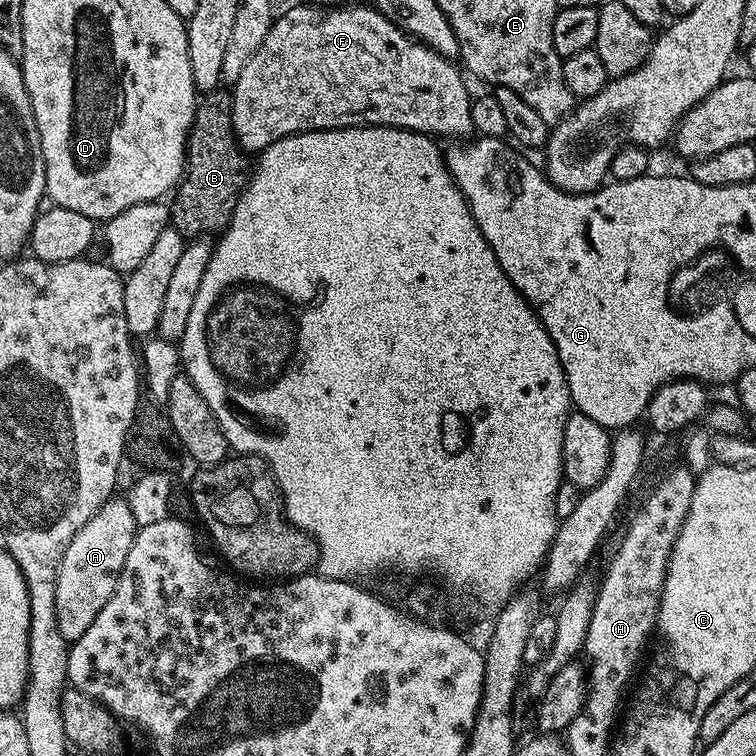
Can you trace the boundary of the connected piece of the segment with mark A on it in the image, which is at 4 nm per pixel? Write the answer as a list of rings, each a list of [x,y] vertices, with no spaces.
[[[113,498],[102,505],[78,534],[74,534],[70,546],[66,546],[66,554],[62,554],[58,586],[54,586],[54,610],[58,610],[58,630],[62,630],[62,638],[69,642],[82,638],[94,618],[98,618],[102,606],[110,602],[137,531],[138,525],[127,499]]]

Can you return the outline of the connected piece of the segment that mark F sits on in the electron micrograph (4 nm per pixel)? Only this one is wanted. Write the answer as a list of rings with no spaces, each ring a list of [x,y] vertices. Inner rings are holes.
[[[296,4],[273,19],[266,38],[262,38],[262,46],[252,52],[250,62],[238,74],[238,82],[231,85],[230,99],[232,102],[232,129],[236,141],[248,154],[259,154],[265,148],[282,138],[292,136],[296,132],[318,132],[322,128],[363,128],[365,126],[387,126],[405,128],[407,132],[423,132],[425,136],[456,136],[452,138],[468,138],[473,135],[470,122],[470,106],[472,96],[468,92],[468,84],[464,81],[465,73],[455,68],[449,57],[438,54],[433,48],[425,46],[421,40],[409,36],[400,25],[390,22],[375,7],[368,8],[315,8],[312,4]]]

